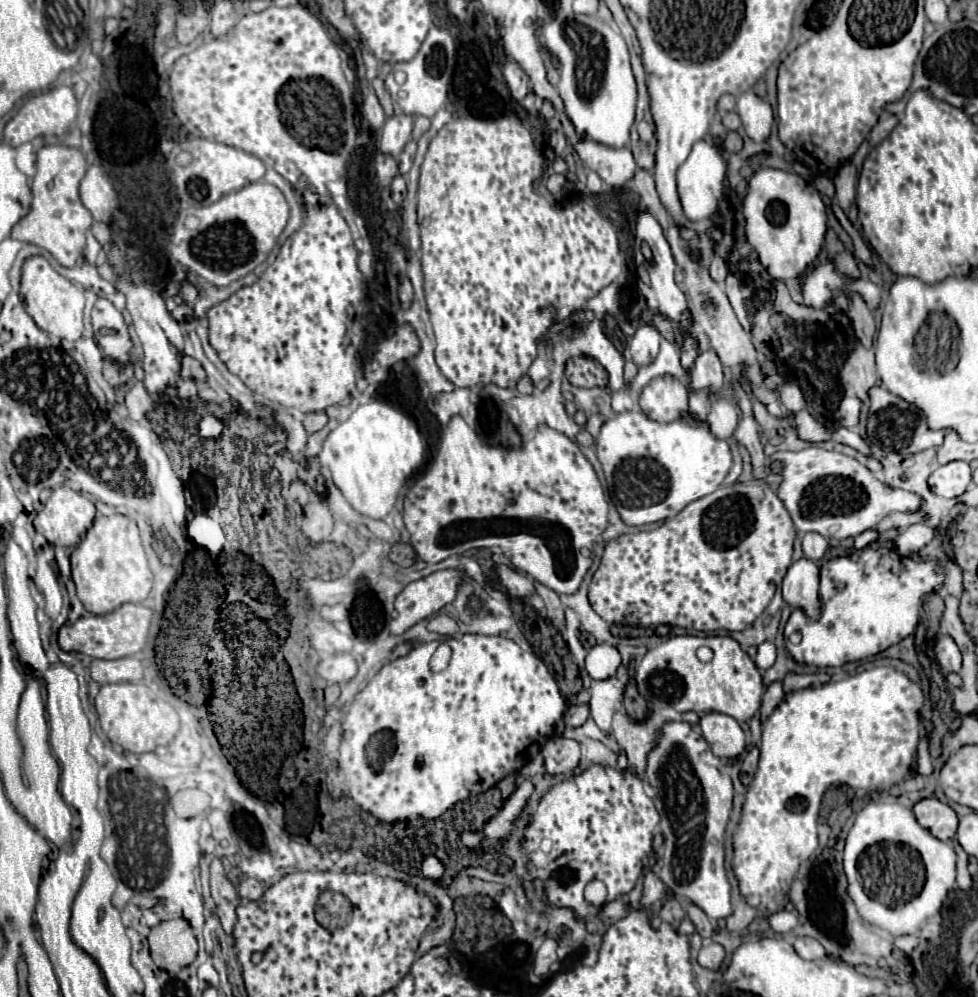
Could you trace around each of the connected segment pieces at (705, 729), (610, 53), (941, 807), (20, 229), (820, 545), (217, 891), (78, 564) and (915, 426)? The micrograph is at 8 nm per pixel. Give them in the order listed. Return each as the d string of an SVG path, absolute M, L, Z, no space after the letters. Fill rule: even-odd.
M708 712L700 716L700 728L704 740L710 744L718 758L734 760L738 754L746 752L746 736L740 724L726 714Z
M558 10L554 20L542 28L540 40L558 58L558 94L576 132L586 140L594 140L610 148L626 148L630 144L630 128L634 124L636 80L622 34L602 24L596 16Z
M936 798L920 800L914 806L914 814L920 826L926 828L938 840L944 840L944 842L954 840L958 830L958 816L946 802L940 802Z
M44 146L38 150L36 176L32 178L32 208L14 228L12 238L24 244L34 244L48 250L62 266L72 268L82 256L86 246L86 232L90 230L94 218L84 208L78 196L80 180L84 178L88 162L84 154L76 148L66 146Z
M808 532L802 540L802 550L804 550L804 556L810 558L810 560L820 560L824 556L824 552L828 550L828 540L816 532Z
M216 866L210 868L210 886L212 886L212 898L218 906L218 916L222 922L222 928L228 936L232 936L232 928L236 924L236 908L240 906L240 896L236 888L228 882L224 868Z
M98 516L70 556L72 580L84 608L92 614L114 612L126 602L140 604L152 590L152 572L134 520L126 516Z
M876 386L870 390L870 412L868 412L868 438L880 446L884 452L914 454L926 448L938 448L944 442L946 430L930 430L926 424L926 414L896 394Z

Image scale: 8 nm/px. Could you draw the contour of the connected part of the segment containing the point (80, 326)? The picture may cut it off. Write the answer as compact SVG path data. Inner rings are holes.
M32 256L22 266L20 294L26 304L26 312L32 320L48 334L62 340L78 340L84 332L84 290L72 284L68 278L60 276L46 258Z

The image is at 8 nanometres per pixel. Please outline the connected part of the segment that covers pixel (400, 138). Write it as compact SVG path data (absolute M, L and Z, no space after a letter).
M396 112L394 116L390 116L382 126L380 150L398 156L406 146L406 142L412 138L412 124L414 124L414 118L402 112Z

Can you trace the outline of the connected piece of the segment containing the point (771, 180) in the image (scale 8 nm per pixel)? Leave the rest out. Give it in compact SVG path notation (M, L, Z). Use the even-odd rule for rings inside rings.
M774 168L756 170L748 182L744 216L746 238L774 280L778 274L804 274L822 252L826 236L826 206L818 190L798 174Z

